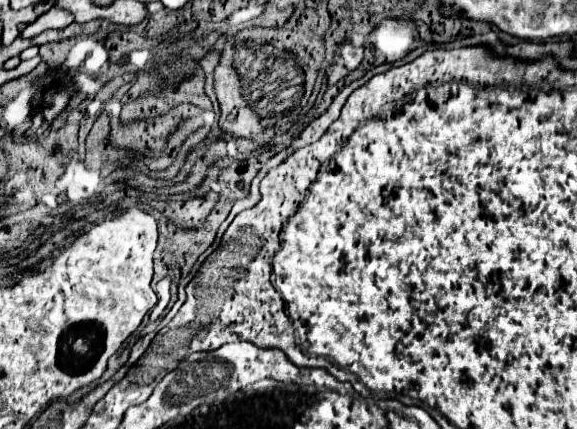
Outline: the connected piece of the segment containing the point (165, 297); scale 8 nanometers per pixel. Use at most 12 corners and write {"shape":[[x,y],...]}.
{"shape":[[170,277],[156,283],[158,303],[150,313],[156,321],[170,301]]}

